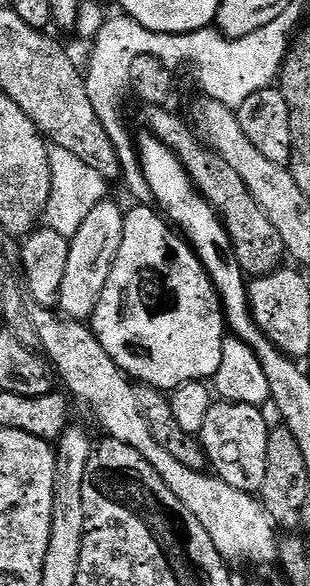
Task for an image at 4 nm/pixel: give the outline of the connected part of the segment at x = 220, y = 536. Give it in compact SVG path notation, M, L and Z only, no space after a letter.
M33 306L30 307L30 314L32 321L35 322L36 333L39 334L40 351L51 365L52 371L58 377L61 375L68 395L73 398L78 396L93 411L94 418L101 423L105 430L104 435L108 439L123 442L127 446L131 446L131 450L139 450L139 454L143 454L143 458L147 458L147 462L159 474L159 478L163 478L163 482L167 482L171 494L175 494L175 498L179 498L179 502L183 502L183 506L187 506L196 527L207 535L209 541L215 542L219 554L229 562L254 560L257 564L274 563L276 565L279 560L279 529L271 518L271 514L265 509L265 505L254 493L235 490L235 486L227 486L227 482L223 482L216 474L188 468L186 464L179 462L179 458L171 458L171 454L167 454L167 450L163 450L163 446L155 438L155 434L139 406L138 389L135 387L134 381L122 372L120 366L111 358L111 354L107 354L107 350L103 350L92 327L80 320L66 319L52 308Z

